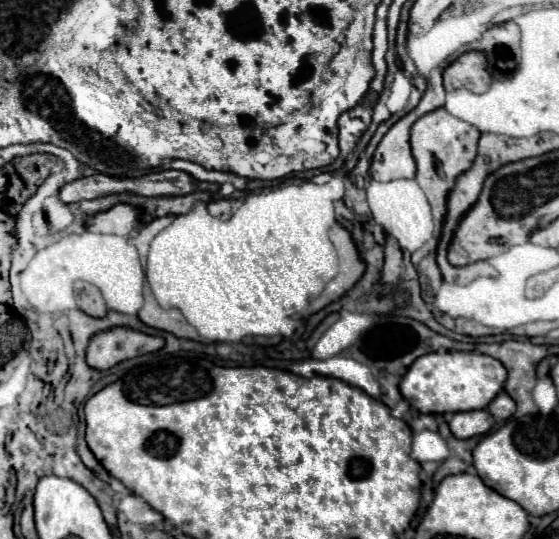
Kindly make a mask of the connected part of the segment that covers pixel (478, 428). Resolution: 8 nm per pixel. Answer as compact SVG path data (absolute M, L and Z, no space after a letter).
M488 409L470 411L470 413L454 413L450 421L450 431L458 439L470 439L476 435L486 435L494 427L494 417L490 417Z

